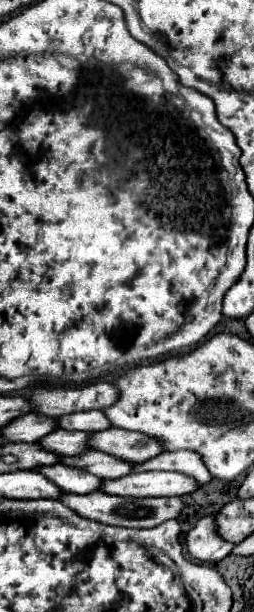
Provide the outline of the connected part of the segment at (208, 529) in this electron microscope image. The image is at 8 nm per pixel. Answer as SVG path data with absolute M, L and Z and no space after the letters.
M202 517L202 521L198 521L192 531L188 531L186 547L194 559L202 563L216 563L230 555L234 545L218 537L218 531L214 529L214 517Z

